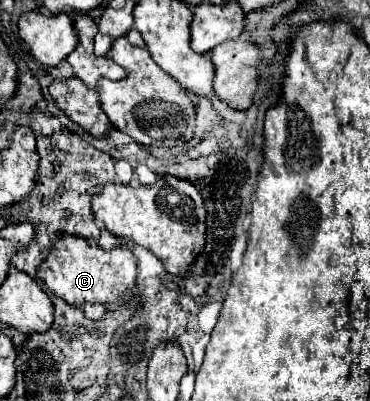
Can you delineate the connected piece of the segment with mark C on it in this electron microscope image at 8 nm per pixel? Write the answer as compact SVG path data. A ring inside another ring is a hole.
M62 236L38 270L38 278L48 286L48 290L72 306L82 306L86 302L110 306L126 302L136 290L136 276L136 258L130 250L102 250L76 236Z

